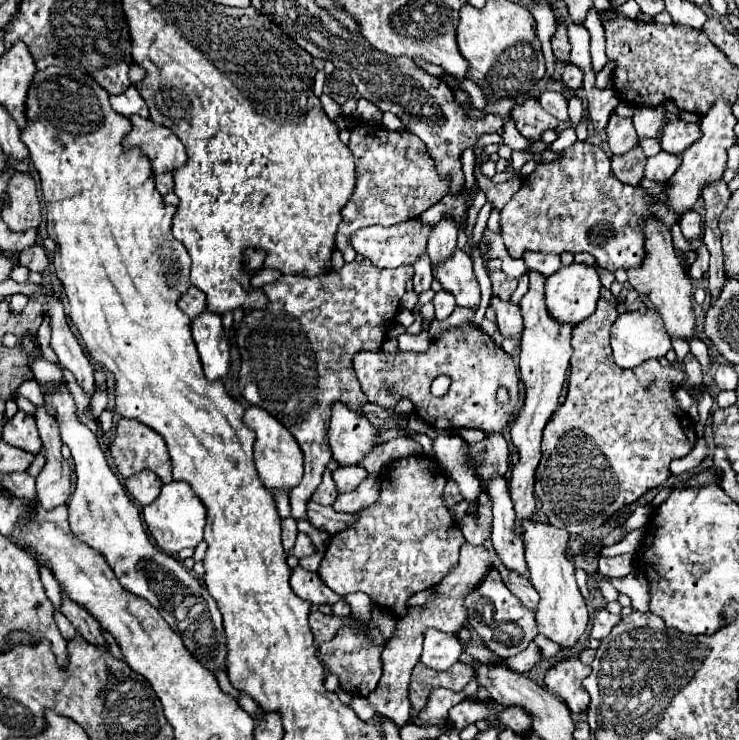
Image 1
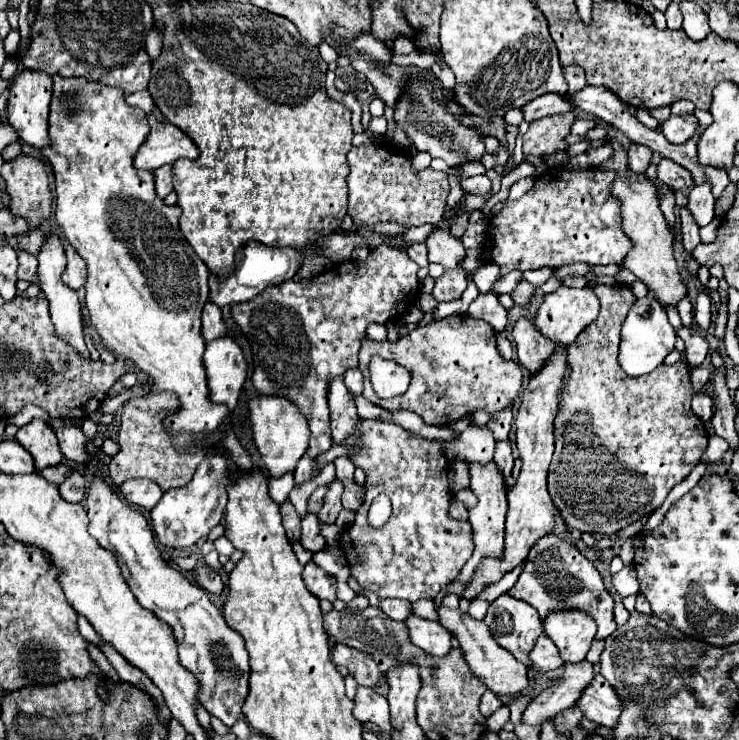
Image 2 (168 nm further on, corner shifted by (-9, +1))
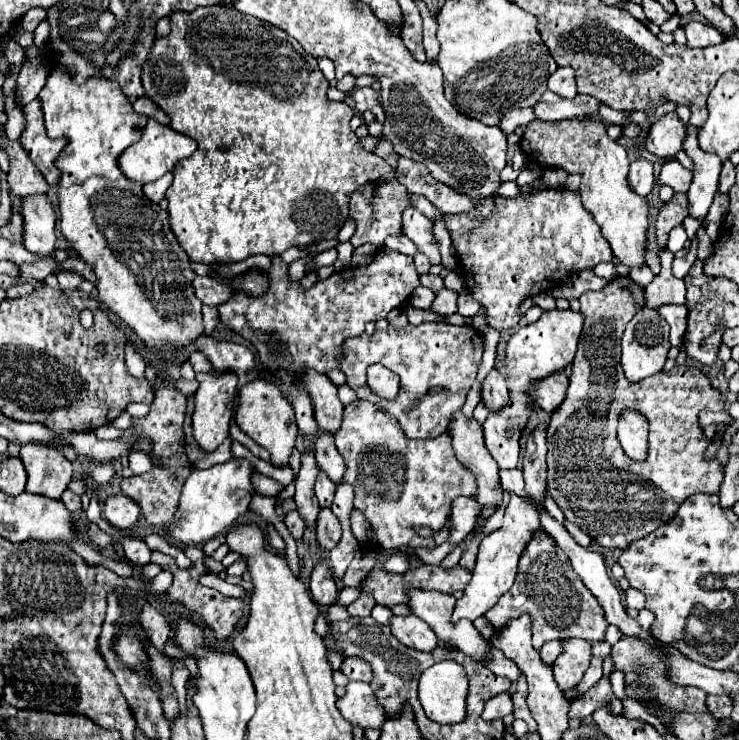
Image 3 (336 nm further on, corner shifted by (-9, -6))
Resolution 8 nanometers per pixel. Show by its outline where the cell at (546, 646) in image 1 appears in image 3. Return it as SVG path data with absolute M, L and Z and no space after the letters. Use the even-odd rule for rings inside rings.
M592 657L588 671L584 673L582 681L580 681L580 683L578 683L578 687L576 687L578 695L584 695L584 693L586 693L590 687L594 687L600 679L602 679L602 661L600 661L598 657Z

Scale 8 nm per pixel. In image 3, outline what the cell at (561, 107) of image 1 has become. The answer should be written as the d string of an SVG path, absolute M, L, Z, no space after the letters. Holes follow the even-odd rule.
M528 107L528 109L512 109L512 111L508 111L508 113L504 115L504 119L502 119L502 123L500 123L500 129L502 129L504 133L512 133L516 127L528 125L528 123L532 123L534 119L536 119L536 115L534 115L532 107Z

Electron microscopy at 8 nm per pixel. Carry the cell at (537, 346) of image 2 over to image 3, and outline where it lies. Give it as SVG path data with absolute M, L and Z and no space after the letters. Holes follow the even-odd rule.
M554 371L548 377L538 379L528 387L528 393L544 411L554 411L564 401L564 391L568 387L566 371Z

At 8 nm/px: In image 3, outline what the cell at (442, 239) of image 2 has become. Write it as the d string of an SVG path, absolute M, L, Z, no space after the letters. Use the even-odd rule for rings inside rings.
M414 207L404 211L404 235L416 243L418 251L424 253L432 265L442 263L438 241L434 237L434 223Z

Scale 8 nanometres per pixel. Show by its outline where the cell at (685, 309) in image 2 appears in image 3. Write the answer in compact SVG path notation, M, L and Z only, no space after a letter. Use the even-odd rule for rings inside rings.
M662 249L660 253L662 261L662 271L654 277L654 281L646 287L644 291L644 301L650 309L658 309L664 303L674 303L674 305L686 305L686 287L682 279L676 279L672 275L672 259L674 255L668 249Z

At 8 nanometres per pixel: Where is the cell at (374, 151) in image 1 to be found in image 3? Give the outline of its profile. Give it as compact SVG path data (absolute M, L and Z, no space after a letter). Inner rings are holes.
M392 179L388 183L364 183L364 185L360 185L352 193L352 199L350 199L350 217L356 223L356 231L350 239L350 243L354 247L360 247L364 243L382 247L388 235L404 235L402 233L402 213L408 207L412 207L408 191L396 179Z

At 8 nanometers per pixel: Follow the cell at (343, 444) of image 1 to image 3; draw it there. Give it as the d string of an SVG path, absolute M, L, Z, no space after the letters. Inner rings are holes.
M298 371L298 385L312 395L316 421L322 431L336 433L342 425L342 411L344 405L338 399L338 387L326 377L316 371Z

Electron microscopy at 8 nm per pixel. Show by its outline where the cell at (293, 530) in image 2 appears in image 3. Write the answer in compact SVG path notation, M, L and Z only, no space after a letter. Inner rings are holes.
M288 511L288 513L284 515L284 523L286 523L286 527L290 529L290 533L294 535L294 539L300 539L300 537L302 537L304 521L300 519L300 513L298 513L298 511Z

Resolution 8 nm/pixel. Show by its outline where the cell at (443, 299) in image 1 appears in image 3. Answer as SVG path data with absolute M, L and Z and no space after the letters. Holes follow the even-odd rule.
M430 273L420 275L420 283L422 283L424 287L432 289L434 293L438 293L438 291L446 289L446 287L444 287L444 279L442 279L442 277L438 277L438 275L430 275Z

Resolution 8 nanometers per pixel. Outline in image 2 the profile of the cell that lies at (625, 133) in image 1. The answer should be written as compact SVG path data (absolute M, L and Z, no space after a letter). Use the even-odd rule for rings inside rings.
M632 144L628 148L628 166L630 166L632 172L636 172L636 174L646 172L646 168L650 166L650 162L652 162L652 152L646 146Z

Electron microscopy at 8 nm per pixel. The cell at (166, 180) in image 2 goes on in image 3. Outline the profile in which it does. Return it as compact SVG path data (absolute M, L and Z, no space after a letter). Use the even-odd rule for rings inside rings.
M166 173L164 177L160 177L160 179L156 179L156 181L148 183L148 185L144 185L144 195L146 195L150 201L160 203L160 201L164 199L164 195L166 195L170 183L172 183L172 173Z

